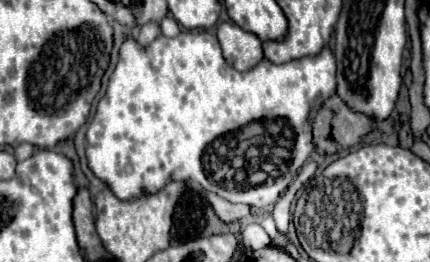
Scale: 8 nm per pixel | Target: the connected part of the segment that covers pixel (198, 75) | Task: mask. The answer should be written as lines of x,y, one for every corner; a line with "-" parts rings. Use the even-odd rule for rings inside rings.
182,32
176,38
166,38
166,36
158,36
148,48
140,48
134,40
126,40
120,48
120,62
110,78
106,96
100,100
98,110
94,114
92,124
88,126
86,132
86,156
90,162
92,172
108,182
108,186
112,188
112,192
122,198
122,200
130,200
140,196
142,190
146,192
158,192
166,182
182,182
182,180
194,180
198,182
206,192
214,192
230,202
242,202
242,204
250,204
256,208
268,208
274,206
276,200
286,192
286,188
294,182
300,166
304,166
304,162
308,160
308,156
314,152
314,142
312,142
312,112
316,110
316,96
320,94
322,88
334,90
336,86
336,60
334,54
330,50
330,46
324,46
316,56
304,56
286,64
274,64
270,60
262,60
258,66
254,66
252,70
246,72
238,72
236,68
232,68
220,50
220,44
216,40
216,36
208,34
208,32
-
248,126
248,134
242,134
242,128

